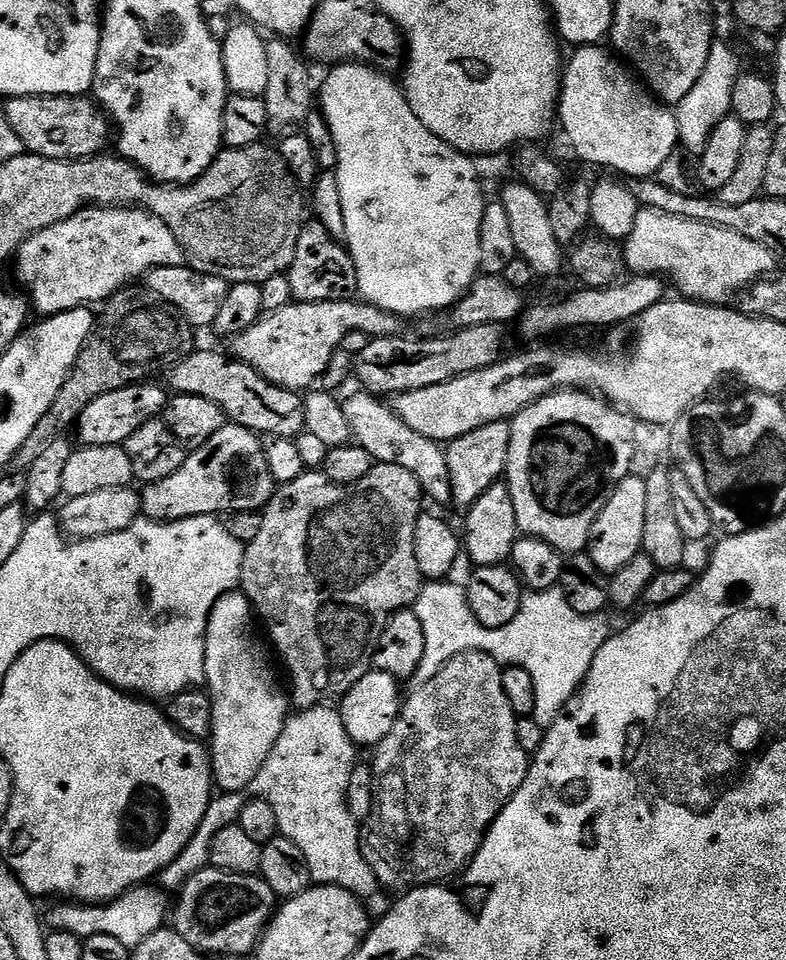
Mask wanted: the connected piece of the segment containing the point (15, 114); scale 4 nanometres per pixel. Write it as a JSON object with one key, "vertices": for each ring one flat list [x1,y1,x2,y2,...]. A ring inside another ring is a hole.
{"vertices":[[87,95,82,96,10,96,3,101,2,106,6,110,6,122,10,122,10,130,14,130,14,134,18,134,18,138,22,142,25,153,33,156,41,156,42,158,50,158,51,160,90,160,94,156,101,155,105,151,104,148,109,147,110,144,110,121,102,111,99,104,96,103,95,99,89,98]]}

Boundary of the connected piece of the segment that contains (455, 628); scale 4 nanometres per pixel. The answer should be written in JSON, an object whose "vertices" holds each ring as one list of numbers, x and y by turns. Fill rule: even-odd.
{"vertices":[[428,582,420,589,414,610,426,634,426,654,414,677,417,685,430,682,456,656,464,652,487,652,504,666,519,666,534,678,536,710,534,716,550,725,568,705,570,698,588,676,590,666,608,640,607,615,583,616,568,605,559,587,544,592,529,591,520,604,518,614,506,626,487,628,479,624,468,605,463,587,448,582]]}

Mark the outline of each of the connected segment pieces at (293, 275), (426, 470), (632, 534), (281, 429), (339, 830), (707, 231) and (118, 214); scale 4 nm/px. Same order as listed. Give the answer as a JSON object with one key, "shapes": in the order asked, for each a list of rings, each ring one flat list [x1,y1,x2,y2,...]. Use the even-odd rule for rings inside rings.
{"shapes":[[[315,218,309,219,302,234,298,234,298,250,294,250,294,262,288,267,286,275,293,301,301,304,350,300,358,292,358,274,347,247]],[[359,390,349,400,343,401,346,422,350,422,350,430,355,443,364,448,373,461,382,464,393,464,410,470,420,479,425,489,445,487,448,484,448,458,445,449,437,441,418,434,418,430,410,430,406,422,391,407,388,408,383,399,372,395,367,390]],[[629,474,613,488,608,496,606,506,598,514,588,535,587,556,601,574,615,574,619,568,626,566,636,556,641,555,644,539,642,530,646,530,646,486,643,475]],[[192,351,186,359,167,369,167,387,181,396,210,398,231,423,264,438,295,438,305,431,304,402,300,392,280,388,258,375,249,364,225,356,220,352]],[[321,702,312,708,297,711,297,716,296,713,289,715,282,734,278,734,278,742,274,742,274,750,270,750,270,758,262,762,262,770,258,770,247,791,255,799,265,800,274,806,280,827,279,835,290,838,290,842,294,842,294,846,306,854,310,874,317,885,345,888,350,894,360,897,361,901,368,902,376,891,381,891,382,885,364,856,361,825,348,808,350,774,358,763,358,745,348,732,339,711,326,705]],[[641,207,636,216,634,230,622,244,622,259,629,273,638,276,659,276,666,278,669,275,675,282,681,297,695,300,701,304,723,305,732,296,735,288,747,289,757,280,767,277,768,264,764,261,766,250,758,242,746,238,729,228,717,224,698,222,690,218,678,218,678,214,666,214,666,210]],[[89,206,81,208,78,214,74,214,70,218,66,218,66,222,58,222,54,226,50,226,41,232,35,232,25,244,22,245,19,252,14,257,14,265,16,264,16,276,22,283,28,287,26,291,27,299,30,301,31,307,40,311,41,317,53,316,59,312,66,310,74,310,85,306,100,306,112,299,121,290,127,286,131,280,139,281,141,277,149,272,151,268,161,268,162,266,181,266,185,263,184,251,182,246,178,246,178,242,174,238,174,234,170,230,170,226,166,226,166,222,162,222,162,218,158,218,152,212,145,212,139,206]]]}

